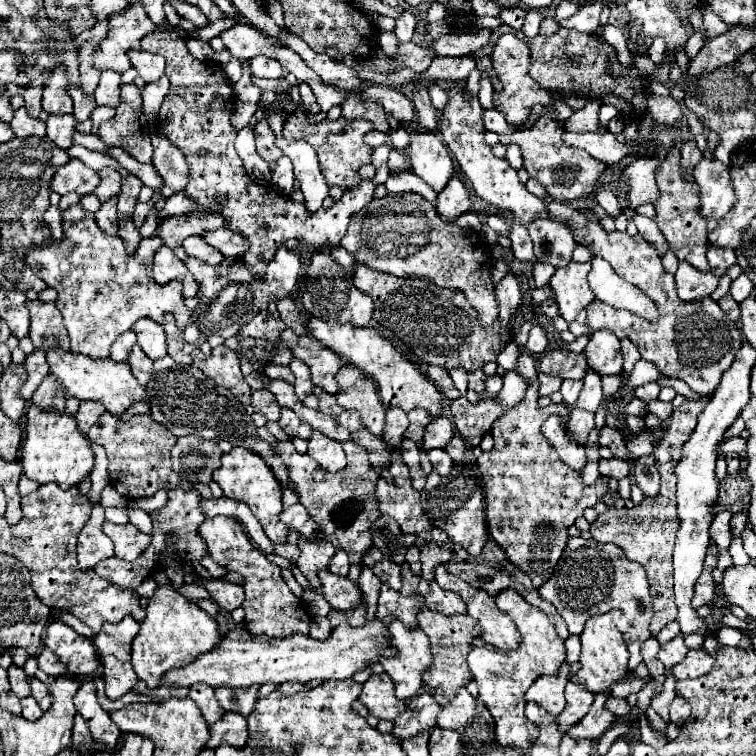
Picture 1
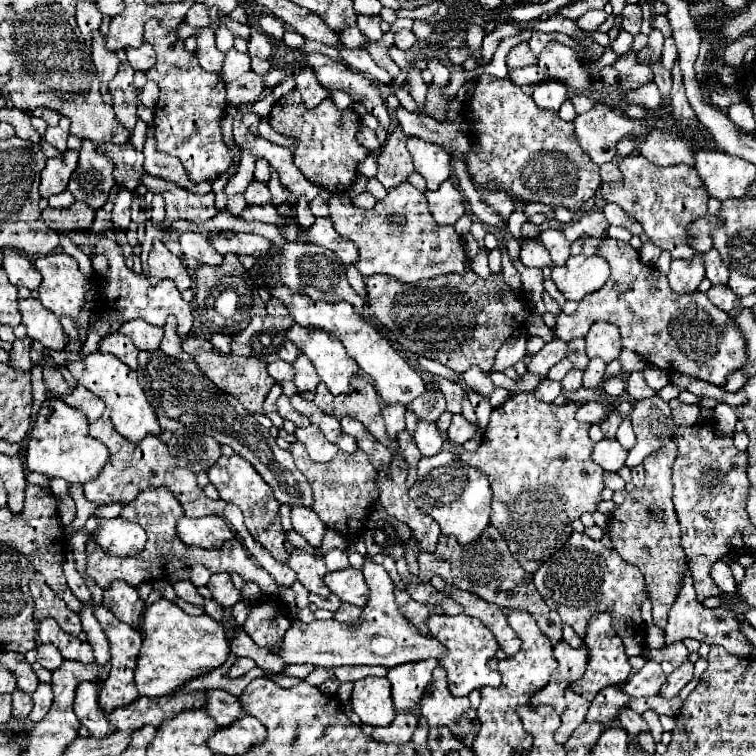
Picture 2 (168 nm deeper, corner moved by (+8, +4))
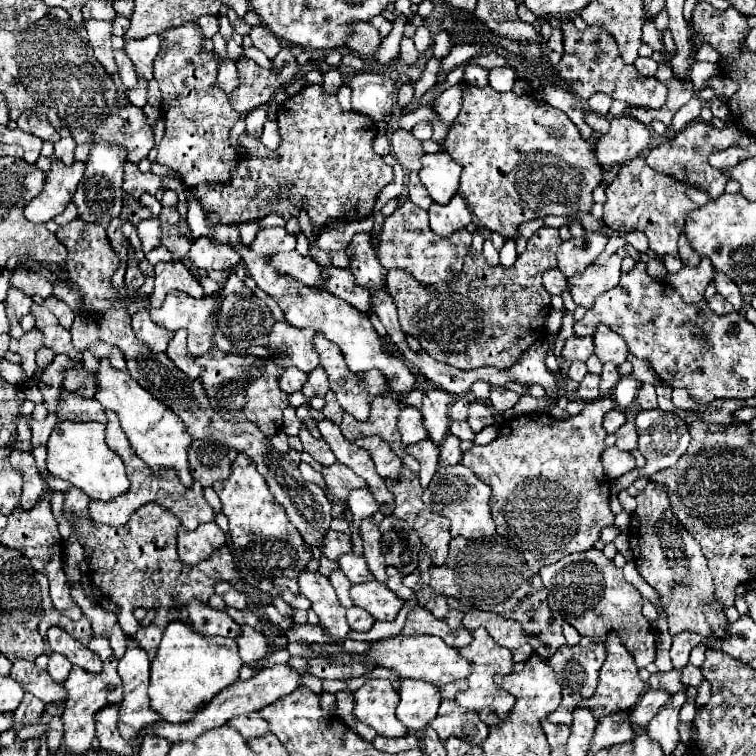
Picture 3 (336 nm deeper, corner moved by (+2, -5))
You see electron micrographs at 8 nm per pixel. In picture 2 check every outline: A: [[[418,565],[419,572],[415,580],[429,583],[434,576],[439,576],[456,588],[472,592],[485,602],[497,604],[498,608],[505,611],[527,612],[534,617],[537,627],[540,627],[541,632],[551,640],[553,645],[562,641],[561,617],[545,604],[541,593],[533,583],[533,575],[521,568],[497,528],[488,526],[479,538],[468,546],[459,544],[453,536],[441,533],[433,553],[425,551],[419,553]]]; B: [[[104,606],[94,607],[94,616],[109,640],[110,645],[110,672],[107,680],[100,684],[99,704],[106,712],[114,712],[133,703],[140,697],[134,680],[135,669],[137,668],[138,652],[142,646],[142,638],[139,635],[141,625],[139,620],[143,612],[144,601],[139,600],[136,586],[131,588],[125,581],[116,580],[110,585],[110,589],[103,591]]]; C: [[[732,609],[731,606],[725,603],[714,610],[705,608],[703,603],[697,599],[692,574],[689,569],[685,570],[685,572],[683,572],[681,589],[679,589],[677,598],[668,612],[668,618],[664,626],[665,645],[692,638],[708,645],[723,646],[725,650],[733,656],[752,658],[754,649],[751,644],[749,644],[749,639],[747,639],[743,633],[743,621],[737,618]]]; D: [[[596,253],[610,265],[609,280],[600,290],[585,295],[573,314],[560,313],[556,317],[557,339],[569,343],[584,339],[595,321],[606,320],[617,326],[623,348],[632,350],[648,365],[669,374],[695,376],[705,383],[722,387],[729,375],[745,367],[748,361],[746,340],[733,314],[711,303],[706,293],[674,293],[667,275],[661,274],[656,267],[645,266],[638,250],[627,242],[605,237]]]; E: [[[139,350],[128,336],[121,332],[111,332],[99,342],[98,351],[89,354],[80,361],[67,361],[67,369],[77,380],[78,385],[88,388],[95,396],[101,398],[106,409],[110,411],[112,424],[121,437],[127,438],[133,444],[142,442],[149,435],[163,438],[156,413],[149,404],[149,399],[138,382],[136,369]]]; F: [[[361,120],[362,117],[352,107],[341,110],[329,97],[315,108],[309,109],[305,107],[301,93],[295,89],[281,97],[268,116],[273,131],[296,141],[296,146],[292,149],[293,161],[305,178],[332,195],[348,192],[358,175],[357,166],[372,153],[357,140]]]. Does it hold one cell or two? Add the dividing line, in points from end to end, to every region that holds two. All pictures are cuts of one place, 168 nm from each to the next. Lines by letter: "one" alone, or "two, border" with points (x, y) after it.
A: one
B: two, border (103, 606), (107, 607), (119, 619), (138, 630)
C: one
D: one
E: two, border (97, 351), (111, 353), (135, 371)
F: one

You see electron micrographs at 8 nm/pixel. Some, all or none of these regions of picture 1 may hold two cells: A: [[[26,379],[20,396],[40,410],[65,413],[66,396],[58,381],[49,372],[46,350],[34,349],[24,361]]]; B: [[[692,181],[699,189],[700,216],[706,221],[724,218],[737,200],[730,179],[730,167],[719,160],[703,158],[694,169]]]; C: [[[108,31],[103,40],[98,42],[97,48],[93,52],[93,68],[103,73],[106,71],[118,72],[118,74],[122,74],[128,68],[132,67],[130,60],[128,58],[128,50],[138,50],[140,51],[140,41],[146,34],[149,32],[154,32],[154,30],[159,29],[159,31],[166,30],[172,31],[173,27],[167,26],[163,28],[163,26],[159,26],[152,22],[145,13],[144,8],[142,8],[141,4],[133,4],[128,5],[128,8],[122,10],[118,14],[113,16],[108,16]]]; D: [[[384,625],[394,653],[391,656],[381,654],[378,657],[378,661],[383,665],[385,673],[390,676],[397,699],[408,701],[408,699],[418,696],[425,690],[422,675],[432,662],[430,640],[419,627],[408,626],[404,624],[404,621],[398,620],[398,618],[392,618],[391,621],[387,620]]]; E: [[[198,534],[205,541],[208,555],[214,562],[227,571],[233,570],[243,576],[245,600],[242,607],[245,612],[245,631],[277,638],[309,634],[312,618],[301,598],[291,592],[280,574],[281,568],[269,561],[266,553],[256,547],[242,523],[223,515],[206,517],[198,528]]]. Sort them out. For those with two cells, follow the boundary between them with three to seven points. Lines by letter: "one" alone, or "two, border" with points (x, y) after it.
A: two, border (49, 372), (35, 388), (30, 397), (30, 403)
B: one
C: one
D: one
E: one

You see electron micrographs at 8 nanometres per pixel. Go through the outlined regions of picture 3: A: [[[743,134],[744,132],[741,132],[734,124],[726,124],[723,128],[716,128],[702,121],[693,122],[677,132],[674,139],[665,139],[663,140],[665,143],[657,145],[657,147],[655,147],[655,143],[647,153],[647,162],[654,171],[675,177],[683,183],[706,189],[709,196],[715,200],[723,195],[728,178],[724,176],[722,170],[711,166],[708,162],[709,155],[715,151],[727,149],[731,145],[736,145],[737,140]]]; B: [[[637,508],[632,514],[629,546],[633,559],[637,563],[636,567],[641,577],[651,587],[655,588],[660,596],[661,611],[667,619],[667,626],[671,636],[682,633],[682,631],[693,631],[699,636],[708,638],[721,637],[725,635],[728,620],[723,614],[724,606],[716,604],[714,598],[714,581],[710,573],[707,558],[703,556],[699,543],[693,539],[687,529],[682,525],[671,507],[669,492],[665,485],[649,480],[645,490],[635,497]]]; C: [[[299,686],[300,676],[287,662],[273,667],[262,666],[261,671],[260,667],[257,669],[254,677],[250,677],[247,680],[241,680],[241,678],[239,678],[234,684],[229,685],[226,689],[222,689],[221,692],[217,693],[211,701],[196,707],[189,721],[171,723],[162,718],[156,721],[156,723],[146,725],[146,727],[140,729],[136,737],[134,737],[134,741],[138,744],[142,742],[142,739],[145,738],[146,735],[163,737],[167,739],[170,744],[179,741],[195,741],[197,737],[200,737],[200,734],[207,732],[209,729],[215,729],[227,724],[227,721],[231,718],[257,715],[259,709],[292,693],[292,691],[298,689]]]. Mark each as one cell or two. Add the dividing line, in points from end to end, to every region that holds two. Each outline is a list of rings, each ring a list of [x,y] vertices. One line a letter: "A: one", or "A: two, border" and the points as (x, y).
A: one
B: one
C: one

